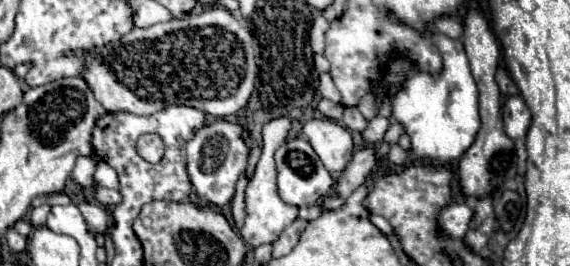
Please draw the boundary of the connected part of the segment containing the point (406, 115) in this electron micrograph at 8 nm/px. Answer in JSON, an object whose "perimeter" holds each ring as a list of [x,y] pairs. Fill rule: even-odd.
{"perimeter":[[[437,31],[433,37],[443,55],[443,71],[437,77],[415,71],[403,83],[403,89],[391,99],[391,105],[393,119],[405,125],[405,131],[411,139],[411,157],[417,161],[429,161],[433,165],[449,165],[473,145],[475,133],[479,131],[477,85],[471,77],[463,43]]]}

